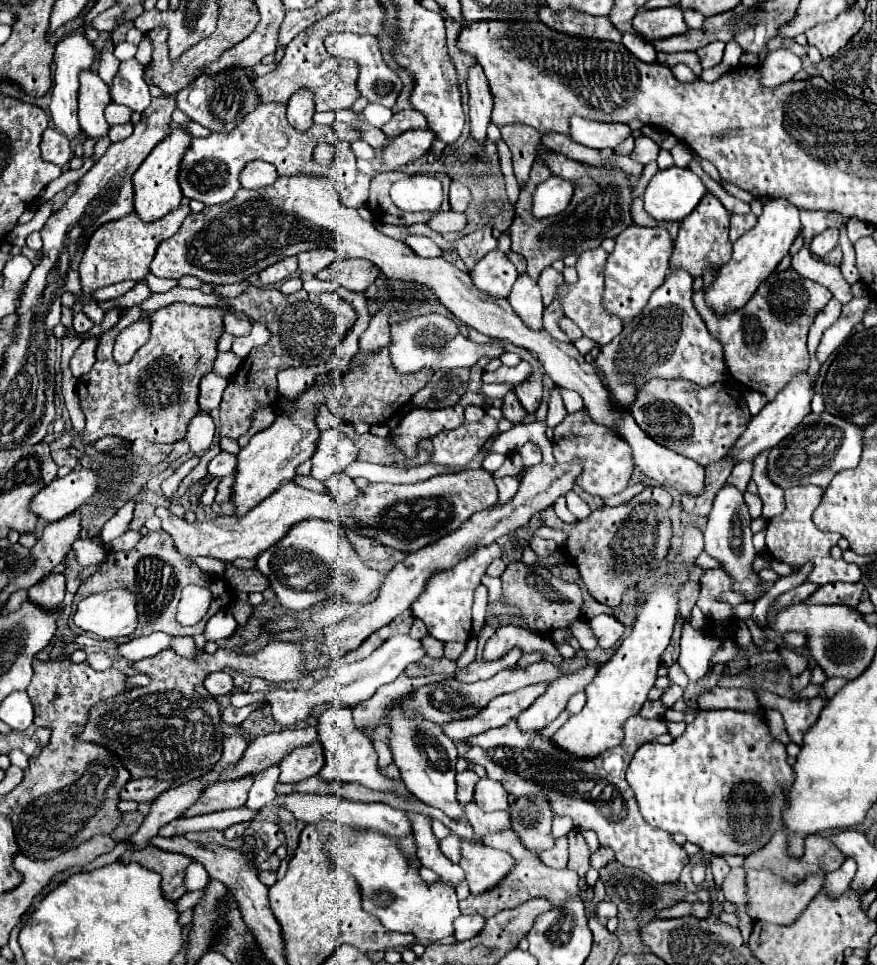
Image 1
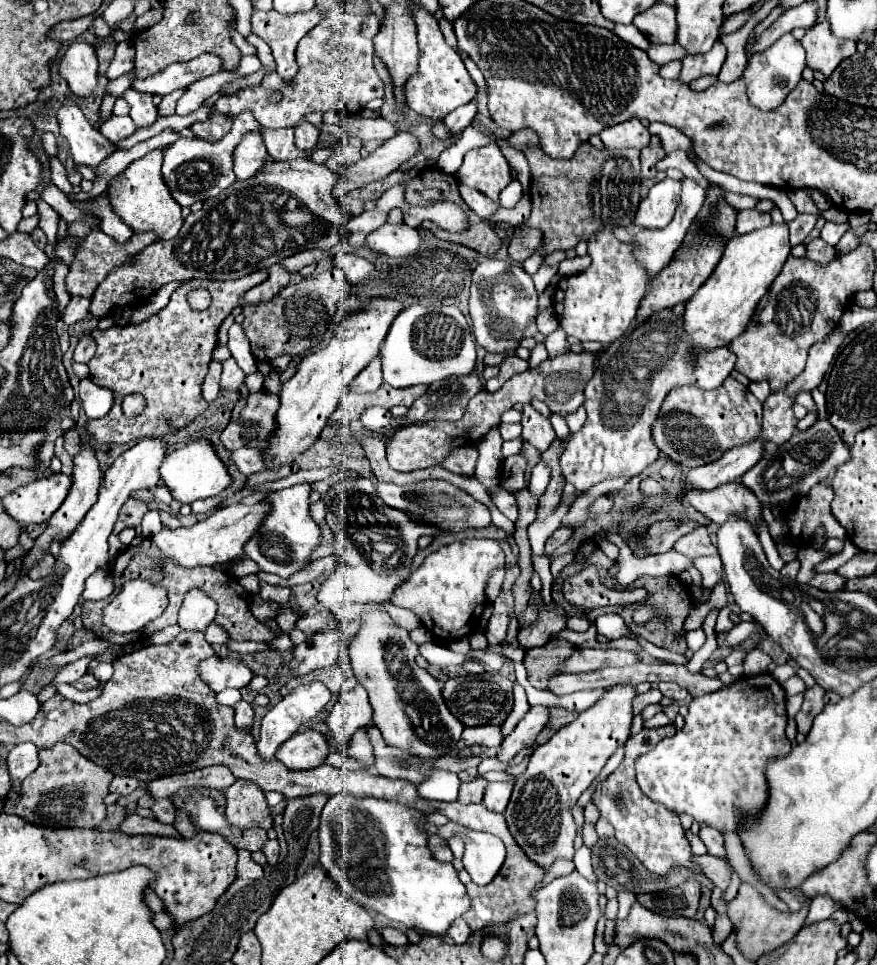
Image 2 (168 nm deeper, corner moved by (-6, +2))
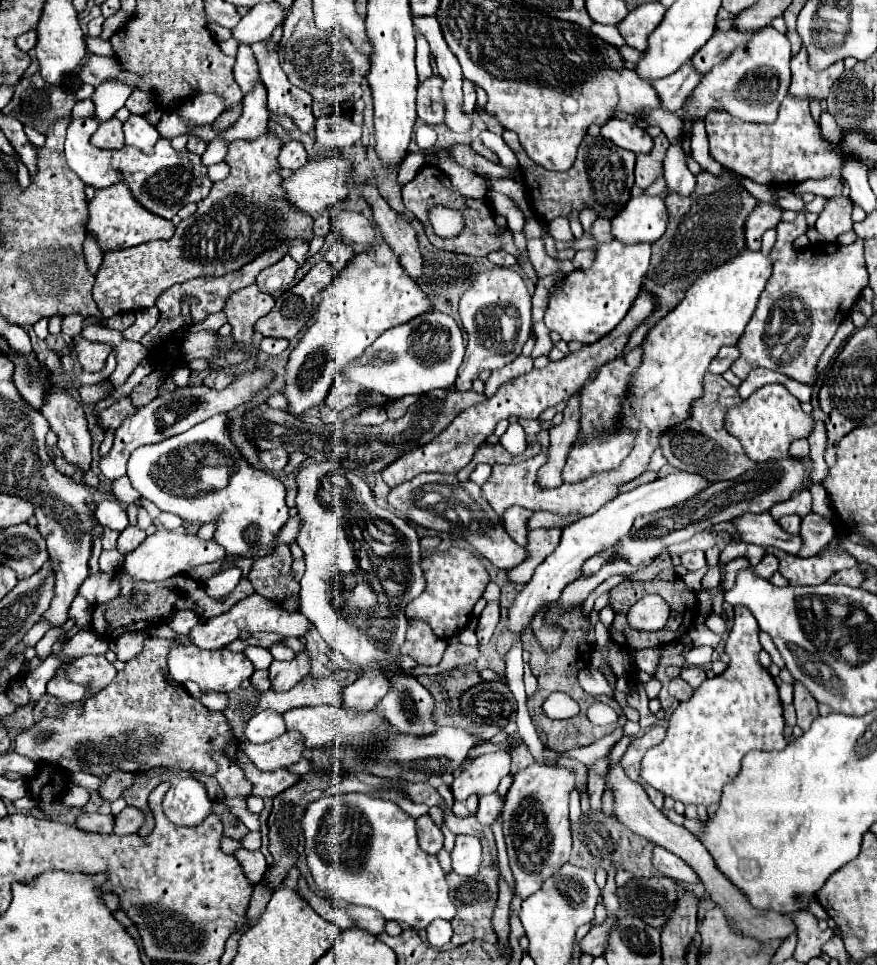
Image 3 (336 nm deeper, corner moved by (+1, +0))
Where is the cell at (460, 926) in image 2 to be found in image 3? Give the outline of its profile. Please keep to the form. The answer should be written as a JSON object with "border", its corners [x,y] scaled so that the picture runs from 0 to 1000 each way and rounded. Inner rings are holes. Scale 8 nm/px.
{"border":[[[497,952],[495,956],[488,959],[486,967],[488,967],[490,979],[495,979],[495,981],[506,981],[506,979],[511,979],[513,973],[515,973],[515,959],[513,959],[513,954]]]}

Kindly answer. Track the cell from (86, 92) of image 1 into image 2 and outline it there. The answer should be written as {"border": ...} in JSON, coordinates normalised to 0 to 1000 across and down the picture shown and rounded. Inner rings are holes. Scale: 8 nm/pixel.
{"border":[[[81,45],[67,59],[67,78],[83,96],[104,96],[111,88],[111,57],[101,45]]]}

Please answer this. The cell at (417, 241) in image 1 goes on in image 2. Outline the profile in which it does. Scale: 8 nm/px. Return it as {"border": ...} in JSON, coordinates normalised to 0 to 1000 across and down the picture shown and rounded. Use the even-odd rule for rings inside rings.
{"border":[[[439,231],[418,244],[416,254],[421,254],[425,260],[430,258],[432,262],[441,262],[444,266],[466,266],[478,260],[480,246],[475,237],[469,237],[462,231]]]}

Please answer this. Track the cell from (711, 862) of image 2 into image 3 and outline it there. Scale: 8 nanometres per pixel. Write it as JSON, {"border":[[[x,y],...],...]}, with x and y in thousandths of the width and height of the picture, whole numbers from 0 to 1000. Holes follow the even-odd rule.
{"border":[[[746,878],[746,892],[743,894],[755,907],[759,907],[759,909],[764,909],[769,913],[784,915],[784,917],[798,915],[796,907],[791,905],[789,898],[784,898],[782,892],[778,892],[775,888],[771,888],[769,884],[764,884],[764,882],[755,880],[755,878]]]}

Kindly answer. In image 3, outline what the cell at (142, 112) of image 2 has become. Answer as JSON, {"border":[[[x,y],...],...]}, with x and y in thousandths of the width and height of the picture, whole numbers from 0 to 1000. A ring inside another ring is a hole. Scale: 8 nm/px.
{"border":[[[151,117],[141,127],[141,140],[144,140],[144,150],[153,150],[164,159],[173,159],[176,148],[182,144],[178,132],[171,130],[164,123],[164,119],[157,117]]]}

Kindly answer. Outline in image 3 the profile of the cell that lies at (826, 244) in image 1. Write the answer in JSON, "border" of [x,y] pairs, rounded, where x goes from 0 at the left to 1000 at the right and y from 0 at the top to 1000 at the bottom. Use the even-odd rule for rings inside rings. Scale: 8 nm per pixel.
{"border":[[[949,204],[944,206],[940,219],[935,221],[930,229],[933,241],[940,246],[940,250],[953,250],[956,244],[971,237],[971,208],[967,204]]]}

